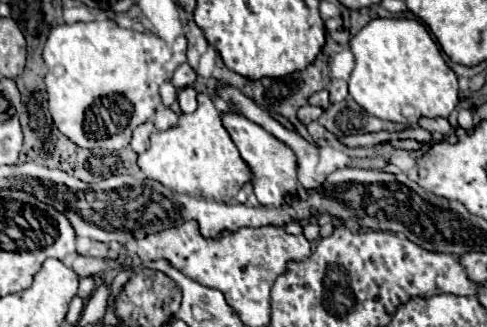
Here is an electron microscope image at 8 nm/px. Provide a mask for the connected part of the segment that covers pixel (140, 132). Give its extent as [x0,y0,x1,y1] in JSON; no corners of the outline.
[132,122,156,152]

